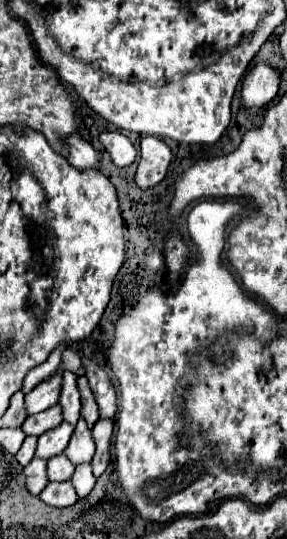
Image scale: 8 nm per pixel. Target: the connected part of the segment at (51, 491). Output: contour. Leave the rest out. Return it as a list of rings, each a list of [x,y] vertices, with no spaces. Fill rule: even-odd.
[[[49,482],[45,490],[39,494],[39,498],[49,506],[65,508],[77,502],[77,492],[71,482]]]

